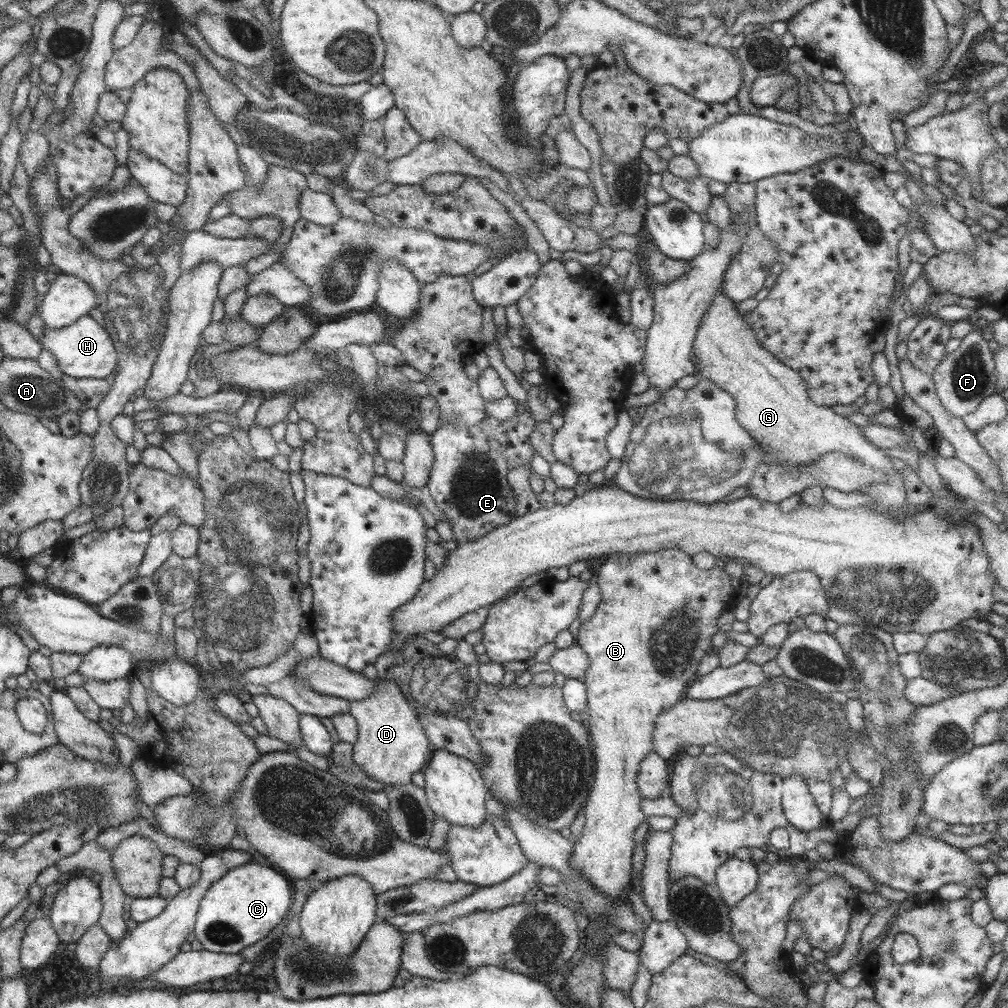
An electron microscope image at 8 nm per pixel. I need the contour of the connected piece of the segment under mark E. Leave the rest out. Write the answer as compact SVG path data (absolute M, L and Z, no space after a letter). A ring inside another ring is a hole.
M518 405L516 413L507 420L495 420L493 417L485 416L481 422L470 425L470 427L467 428L466 426L460 426L459 420L449 418L439 428L429 434L428 439L431 443L434 463L432 464L426 487L439 512L442 512L444 516L448 518L448 522L452 522L450 526L453 541L457 544L466 541L473 541L474 539L491 532L494 528L511 522L511 516L515 516L515 512L513 512L513 494L511 494L511 488L509 488L509 484L507 484L507 480L505 480L505 474L507 474L507 470L509 470L509 468L517 468L518 466L529 464L531 454L533 454L533 448L531 448L531 444L529 444L529 434L531 434L531 432L533 432L533 418L531 418L531 416L529 416L529 412L525 410L525 406Z

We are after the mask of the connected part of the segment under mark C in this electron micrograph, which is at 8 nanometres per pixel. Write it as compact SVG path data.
M257 863L233 868L213 883L200 900L193 927L194 939L209 952L235 954L267 936L285 916L291 902L287 880Z

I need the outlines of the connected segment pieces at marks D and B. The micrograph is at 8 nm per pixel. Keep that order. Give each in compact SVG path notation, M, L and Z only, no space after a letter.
M375 678L374 692L364 699L348 701L348 714L355 718L359 734L352 744L352 761L371 779L381 781L386 788L409 783L413 772L422 771L429 758L429 742L414 708L393 679Z
M669 548L659 550L657 552L634 552L634 554L615 553L607 555L604 563L599 567L592 580L599 587L601 600L597 606L595 613L591 619L583 622L579 626L578 636L576 637L577 646L585 652L589 660L589 667L585 669L583 681L586 686L587 706L584 711L587 712L587 727L590 736L593 756L595 757L595 771L593 777L593 786L589 791L589 798L586 800L583 815L585 817L585 824L580 832L580 837L574 842L572 846L572 853L569 856L569 868L578 872L578 875L583 875L601 894L604 894L609 900L615 901L615 898L625 890L625 886L629 883L632 870L632 854L633 847L636 846L632 839L632 834L635 828L641 824L645 816L640 808L640 800L642 797L639 793L639 788L636 787L636 772L641 759L644 758L648 752L652 751L652 734L653 727L656 720L663 712L669 712L669 709L677 702L683 699L681 692L685 690L687 682L693 682L695 678L695 670L699 670L701 659L708 654L711 648L709 638L718 631L717 616L719 612L731 602L731 581L727 578L727 573L724 569L715 565L713 568L705 570L705 568L697 568L697 560L693 560L693 556L689 556L681 548Z

